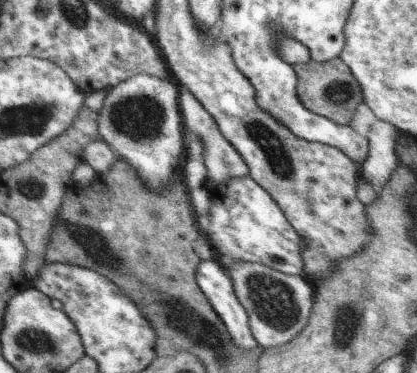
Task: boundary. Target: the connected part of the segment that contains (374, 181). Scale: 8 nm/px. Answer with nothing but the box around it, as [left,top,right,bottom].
[362,119,399,191]

